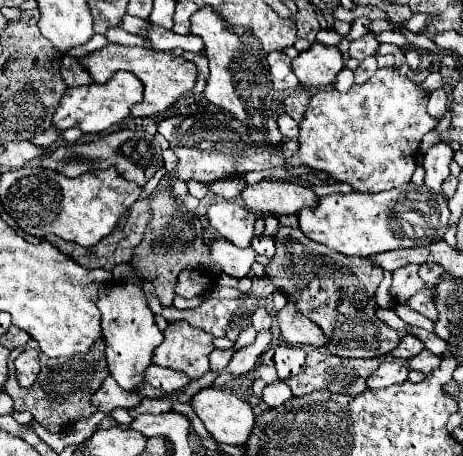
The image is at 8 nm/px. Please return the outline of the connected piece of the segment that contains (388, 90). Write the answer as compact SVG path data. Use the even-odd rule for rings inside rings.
M395 67L377 69L377 73L375 73L367 83L363 83L363 85L353 85L347 93L339 93L339 91L333 89L333 87L331 87L331 89L329 89L329 87L319 89L319 91L313 93L311 103L309 103L309 107L307 107L307 111L305 111L301 123L299 123L299 145L301 145L301 147L299 147L299 151L289 159L289 165L309 165L309 167L313 167L313 169L321 169L321 171L325 171L331 179L349 183L349 185L351 185L355 191L359 191L359 193L379 193L379 191L389 191L389 189L393 189L393 187L401 187L401 185L405 185L405 183L411 181L411 175L413 175L413 171L415 171L415 167L417 167L415 159L417 159L417 151L419 151L421 137L423 137L425 133L429 133L431 129L435 129L435 125L439 123L439 119L435 119L435 117L431 117L431 115L427 113L427 101L429 101L427 91L425 91L421 85L413 83L411 79L403 77L403 75L399 73L399 69L395 69Z

